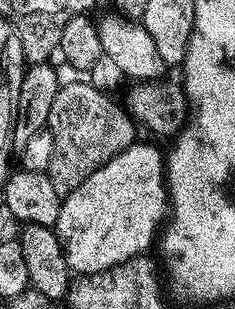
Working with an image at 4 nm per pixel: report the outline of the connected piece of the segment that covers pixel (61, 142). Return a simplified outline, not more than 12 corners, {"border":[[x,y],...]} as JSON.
{"border":[[66,82],[48,125],[63,198],[129,148],[136,126],[100,89]]}

